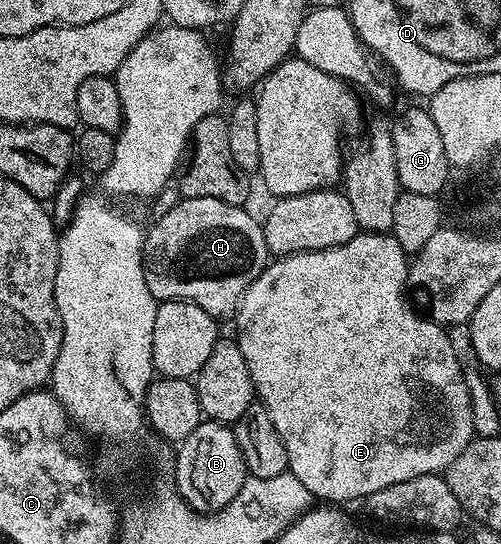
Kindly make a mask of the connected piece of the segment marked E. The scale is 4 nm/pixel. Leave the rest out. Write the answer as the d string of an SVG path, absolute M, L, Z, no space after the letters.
M360 232L345 244L328 250L306 250L304 254L276 257L264 268L261 276L257 276L253 284L249 284L245 296L239 302L237 341L241 356L245 356L245 364L249 364L249 376L255 385L258 401L267 409L269 420L273 420L273 428L277 428L281 444L285 444L287 469L293 476L297 476L297 480L301 480L301 484L305 484L305 488L309 488L312 499L322 500L327 504L355 502L358 498L366 500L373 492L381 492L381 488L401 484L417 476L439 474L446 471L447 465L471 443L475 434L469 392L463 383L464 363L459 362L455 346L447 335L450 333L442 325L427 316L418 318L411 311L411 306L407 303L408 265L409 254L402 250L392 233Z

